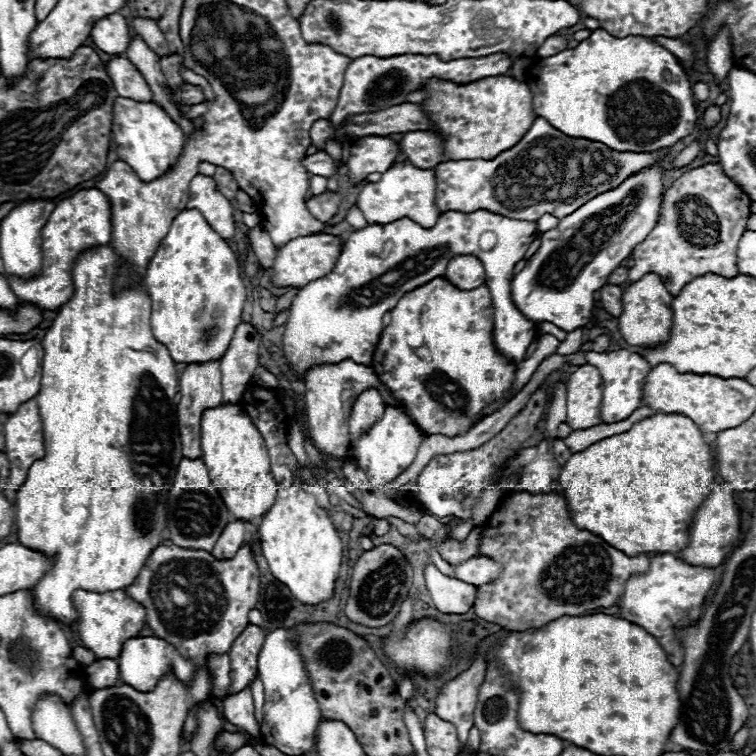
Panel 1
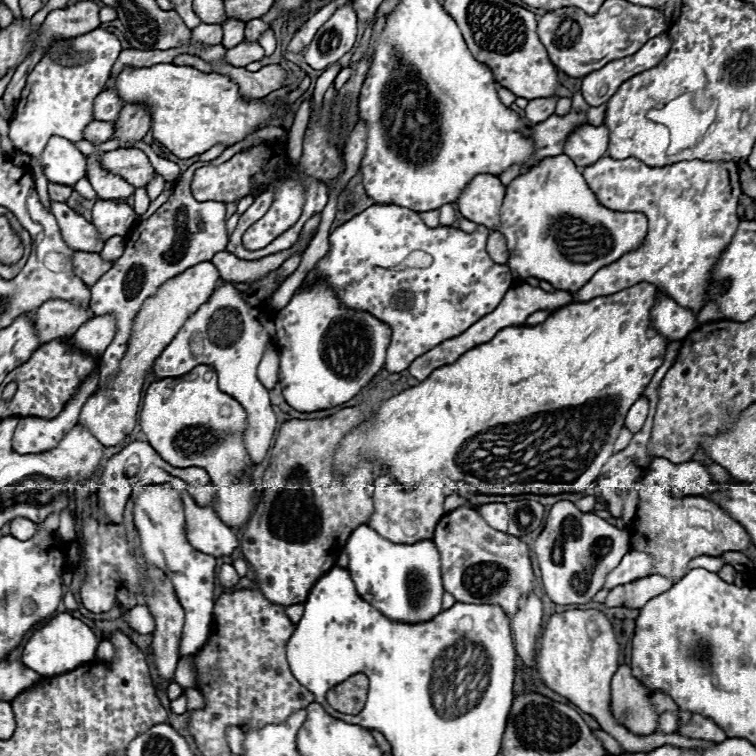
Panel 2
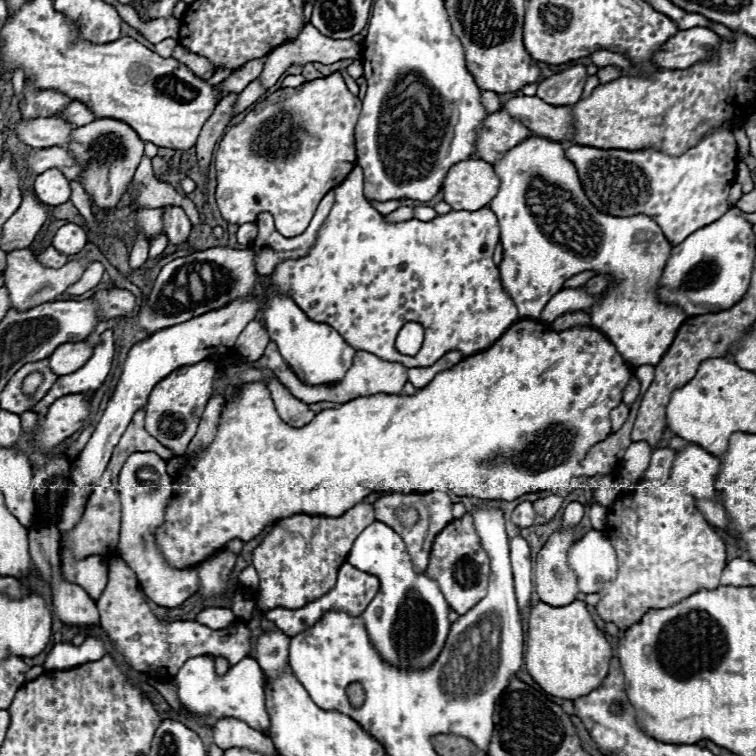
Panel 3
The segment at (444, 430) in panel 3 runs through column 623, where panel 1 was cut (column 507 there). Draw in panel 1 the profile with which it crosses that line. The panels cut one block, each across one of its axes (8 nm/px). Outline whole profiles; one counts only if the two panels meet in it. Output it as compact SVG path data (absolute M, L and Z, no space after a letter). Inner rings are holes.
M434 278L432 282L412 290L390 310L392 322L380 334L370 368L374 368L374 374L382 384L390 388L424 438L434 434L442 434L446 438L464 436L482 420L486 404L500 400L512 388L516 364L494 348L490 314L494 314L494 308L486 286L476 290L458 290L446 278Z

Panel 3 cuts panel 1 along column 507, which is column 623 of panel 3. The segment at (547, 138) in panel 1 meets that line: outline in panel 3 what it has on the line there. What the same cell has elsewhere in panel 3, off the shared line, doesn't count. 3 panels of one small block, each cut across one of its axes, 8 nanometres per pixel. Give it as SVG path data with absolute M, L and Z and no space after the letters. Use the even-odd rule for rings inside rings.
M728 130L706 136L698 146L676 158L656 150L602 150L580 144L570 146L566 156L578 168L582 188L600 212L652 216L672 246L730 210L726 200L736 182L736 140Z

